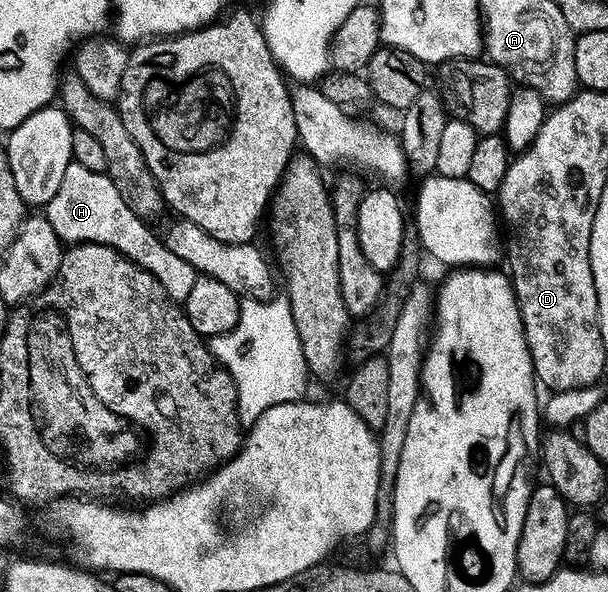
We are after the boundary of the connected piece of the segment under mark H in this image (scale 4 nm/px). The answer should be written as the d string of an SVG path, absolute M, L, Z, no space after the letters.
M72 161L58 186L58 194L54 194L54 198L45 205L44 215L63 243L108 245L140 268L146 269L155 276L157 285L169 301L183 302L194 287L198 274L190 262L182 262L182 258L166 247L157 233L153 234L146 226L147 221L137 215L121 197L107 173L86 170L86 166Z

